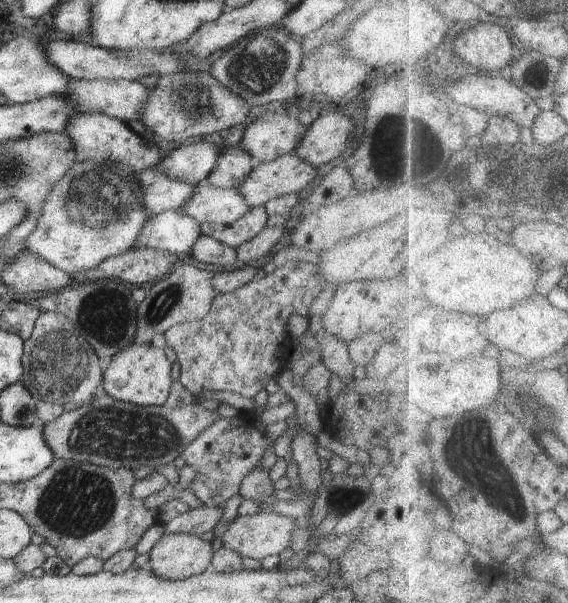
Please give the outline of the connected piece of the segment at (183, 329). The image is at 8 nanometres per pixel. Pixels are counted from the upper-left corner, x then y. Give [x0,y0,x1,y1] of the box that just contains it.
[164,258,326,399]

